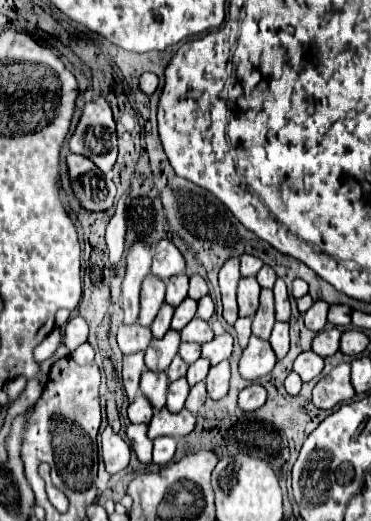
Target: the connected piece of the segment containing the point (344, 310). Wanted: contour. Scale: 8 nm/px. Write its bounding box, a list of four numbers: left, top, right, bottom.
[329,306,351,326]

